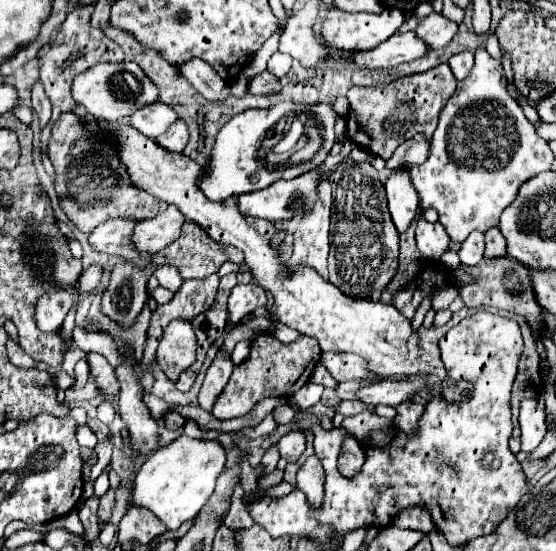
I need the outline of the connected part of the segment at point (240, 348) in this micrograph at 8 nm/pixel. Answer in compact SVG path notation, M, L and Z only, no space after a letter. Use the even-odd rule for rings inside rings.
M240 342L236 344L232 354L231 354L231 360L235 365L241 364L241 362L244 362L250 354L250 349L247 343Z

